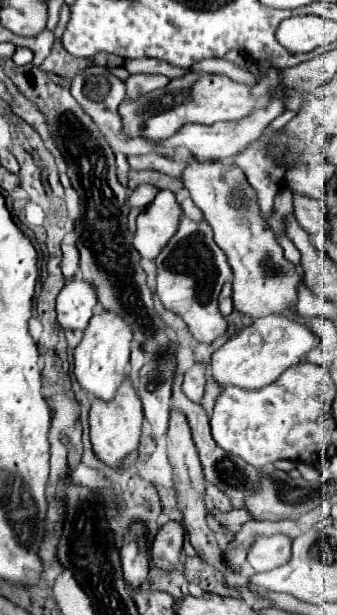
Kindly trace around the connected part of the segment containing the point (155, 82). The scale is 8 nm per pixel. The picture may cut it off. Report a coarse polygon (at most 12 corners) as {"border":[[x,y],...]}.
{"border":[[131,74],[125,80],[127,96],[137,98],[165,86],[167,76]]}

